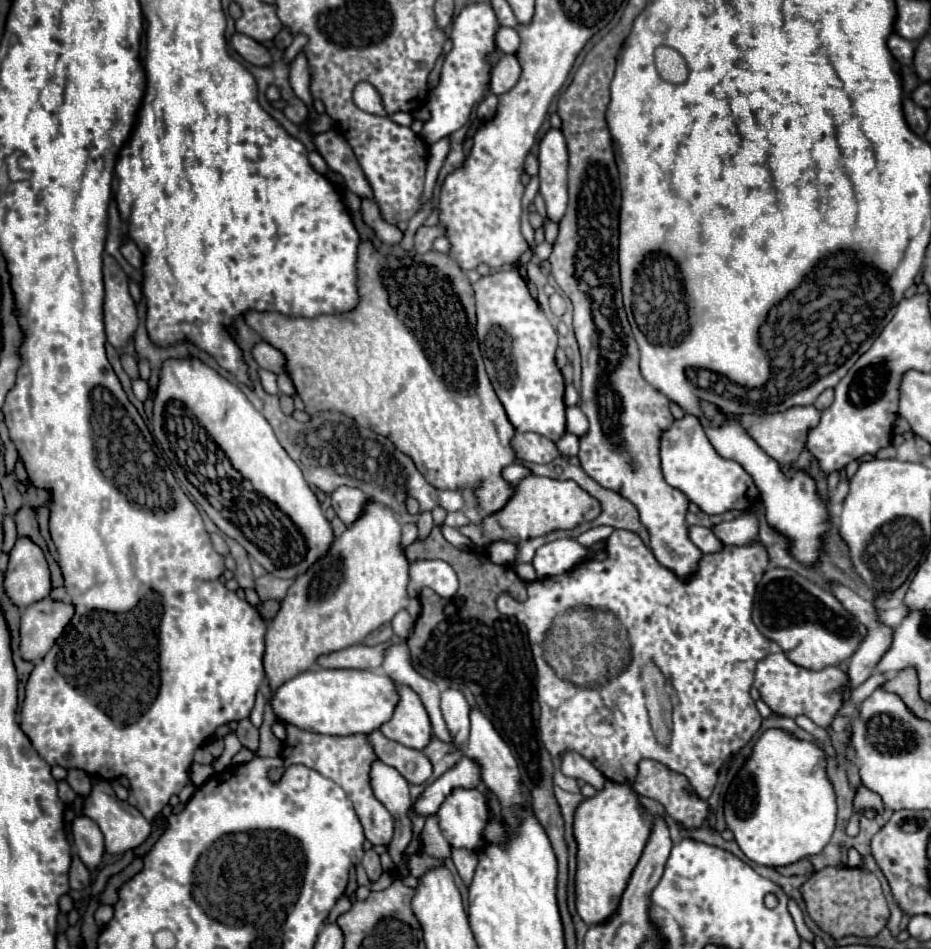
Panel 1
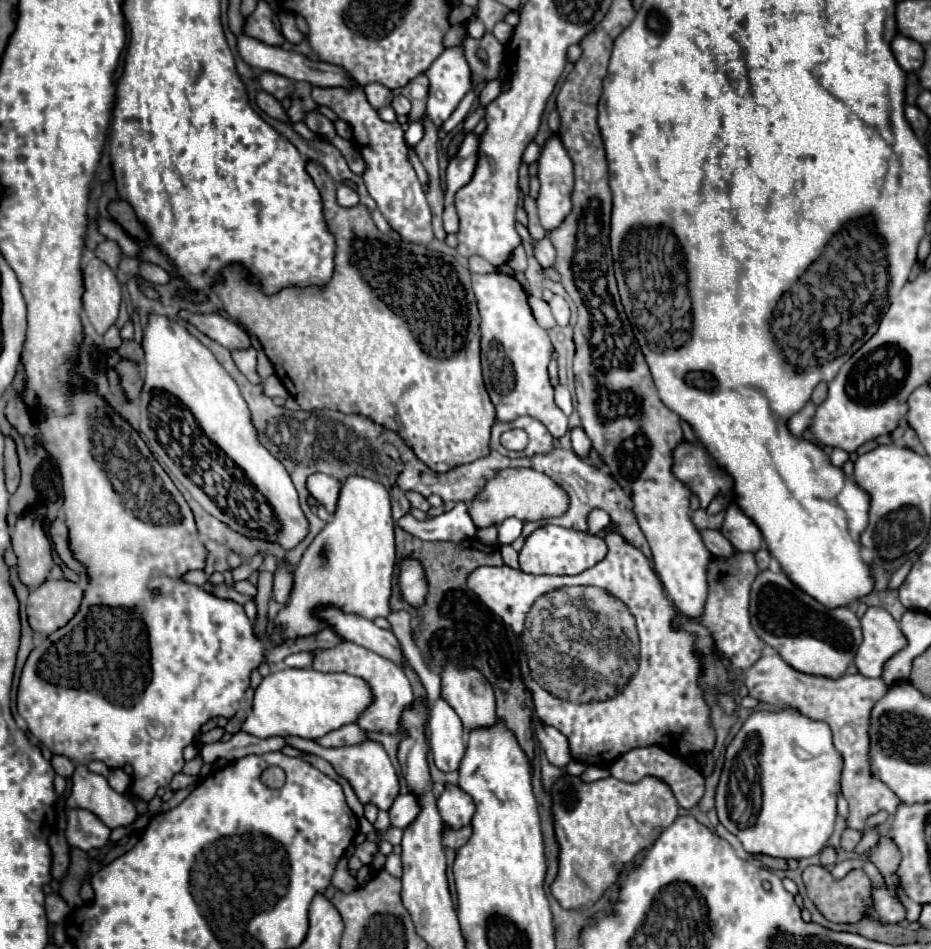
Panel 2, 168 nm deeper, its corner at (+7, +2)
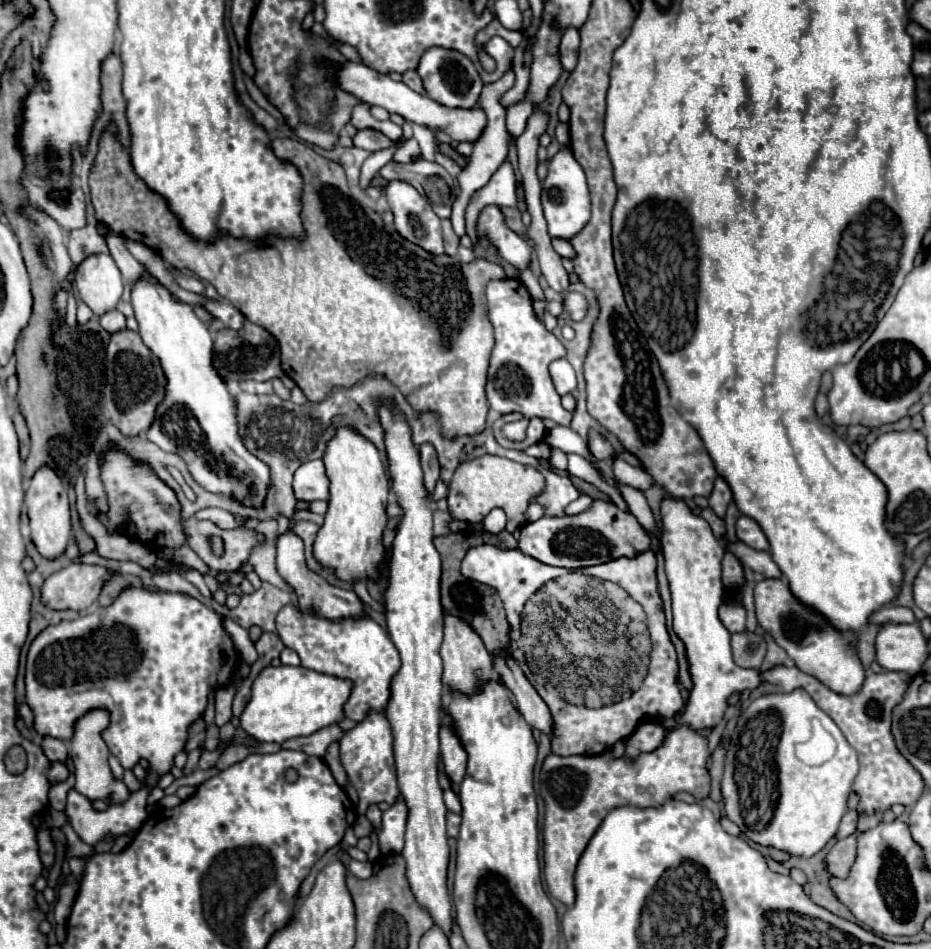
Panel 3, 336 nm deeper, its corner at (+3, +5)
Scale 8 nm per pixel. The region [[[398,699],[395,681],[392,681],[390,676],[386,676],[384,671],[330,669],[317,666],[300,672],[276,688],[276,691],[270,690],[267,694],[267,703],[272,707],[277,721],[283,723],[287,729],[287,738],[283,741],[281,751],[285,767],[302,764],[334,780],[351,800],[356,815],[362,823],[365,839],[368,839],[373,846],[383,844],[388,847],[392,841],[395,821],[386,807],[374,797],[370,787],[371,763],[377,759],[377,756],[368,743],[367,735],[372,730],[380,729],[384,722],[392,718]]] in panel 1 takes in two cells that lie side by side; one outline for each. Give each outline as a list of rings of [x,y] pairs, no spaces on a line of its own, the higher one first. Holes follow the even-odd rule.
[[[310,667],[300,672],[294,678],[290,678],[267,694],[267,703],[279,723],[296,726],[300,730],[325,734],[329,736],[350,736],[351,734],[370,734],[372,730],[380,729],[384,722],[392,718],[392,713],[398,704],[395,681],[386,676],[381,670],[368,669],[330,669]]]
[[[285,725],[285,727],[287,738],[283,741],[283,750],[281,751],[285,767],[292,764],[302,764],[320,772],[326,778],[334,780],[351,800],[356,815],[362,823],[365,839],[368,839],[373,846],[383,844],[383,846],[388,847],[392,841],[395,821],[386,807],[374,797],[370,787],[371,763],[377,759],[377,756],[368,743],[367,735],[329,736],[300,730],[296,726]]]

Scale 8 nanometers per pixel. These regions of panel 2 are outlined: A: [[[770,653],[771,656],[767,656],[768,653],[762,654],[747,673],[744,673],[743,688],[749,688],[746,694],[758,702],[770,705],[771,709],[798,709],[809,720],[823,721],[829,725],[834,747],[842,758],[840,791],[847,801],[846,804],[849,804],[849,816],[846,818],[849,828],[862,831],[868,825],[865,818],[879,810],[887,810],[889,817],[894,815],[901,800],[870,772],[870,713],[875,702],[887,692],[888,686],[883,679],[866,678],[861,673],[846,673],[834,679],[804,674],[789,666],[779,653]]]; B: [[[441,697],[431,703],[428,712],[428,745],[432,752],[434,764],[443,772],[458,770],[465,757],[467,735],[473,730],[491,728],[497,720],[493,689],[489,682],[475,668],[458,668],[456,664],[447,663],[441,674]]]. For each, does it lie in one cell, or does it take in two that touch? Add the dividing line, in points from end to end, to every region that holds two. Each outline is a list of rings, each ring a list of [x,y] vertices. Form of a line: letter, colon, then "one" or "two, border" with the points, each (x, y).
A: one
B: two, border (440, 698), (442, 697), (457, 714), (463, 733), (466, 736)

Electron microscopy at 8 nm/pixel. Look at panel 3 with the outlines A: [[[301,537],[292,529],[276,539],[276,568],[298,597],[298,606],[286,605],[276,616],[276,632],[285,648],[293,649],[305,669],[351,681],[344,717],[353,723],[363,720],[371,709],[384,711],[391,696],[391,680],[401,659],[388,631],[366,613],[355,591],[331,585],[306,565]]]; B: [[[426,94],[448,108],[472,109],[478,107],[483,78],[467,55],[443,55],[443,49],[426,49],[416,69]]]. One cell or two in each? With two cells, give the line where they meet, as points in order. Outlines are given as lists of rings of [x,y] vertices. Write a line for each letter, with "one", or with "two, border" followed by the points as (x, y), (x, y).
A: two, border (297, 606), (303, 610), (314, 610), (326, 618), (335, 620), (345, 616), (366, 614)
B: one

